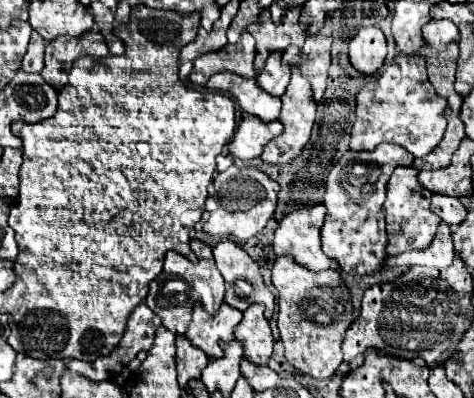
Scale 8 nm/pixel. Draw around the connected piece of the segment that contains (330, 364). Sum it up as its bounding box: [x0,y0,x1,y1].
[272,256,354,380]

